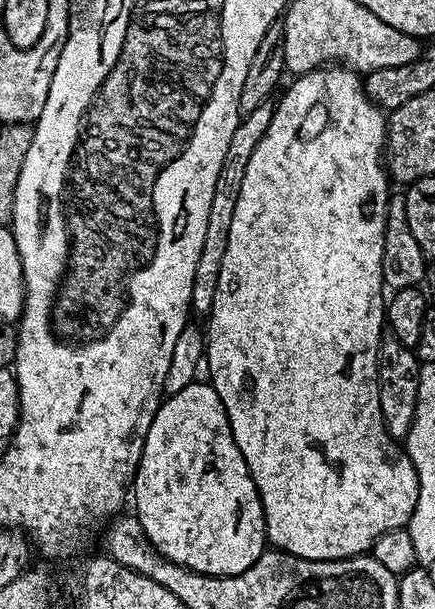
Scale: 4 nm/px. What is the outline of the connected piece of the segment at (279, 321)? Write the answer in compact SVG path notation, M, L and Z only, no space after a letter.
M324 66L307 72L303 76L296 76L290 81L292 84L287 89L282 89L281 95L275 104L275 113L269 122L269 130L265 130L265 138L257 142L257 150L253 150L253 158L249 158L242 165L245 170L245 179L239 183L241 194L237 194L237 206L233 210L233 223L229 226L229 246L225 246L225 258L221 258L221 278L217 278L217 294L213 294L213 306L210 316L205 320L205 359L209 362L211 371L210 385L217 390L221 402L225 406L225 414L229 418L229 426L233 430L233 438L245 458L245 466L249 466L249 474L259 491L259 497L263 503L263 513L267 523L268 541L278 551L288 552L301 558L310 560L348 560L351 556L362 556L370 553L371 548L389 530L406 528L411 521L413 510L417 506L417 494L419 493L419 479L417 470L405 451L404 445L394 440L387 433L387 427L381 414L381 402L379 401L379 340L385 334L385 285L381 274L381 258L383 257L383 239L385 238L385 218L387 217L387 202L389 191L389 177L385 167L385 160L381 153L387 143L387 116L384 109L379 108L369 99L365 91L364 81L360 73L351 71L342 66Z

